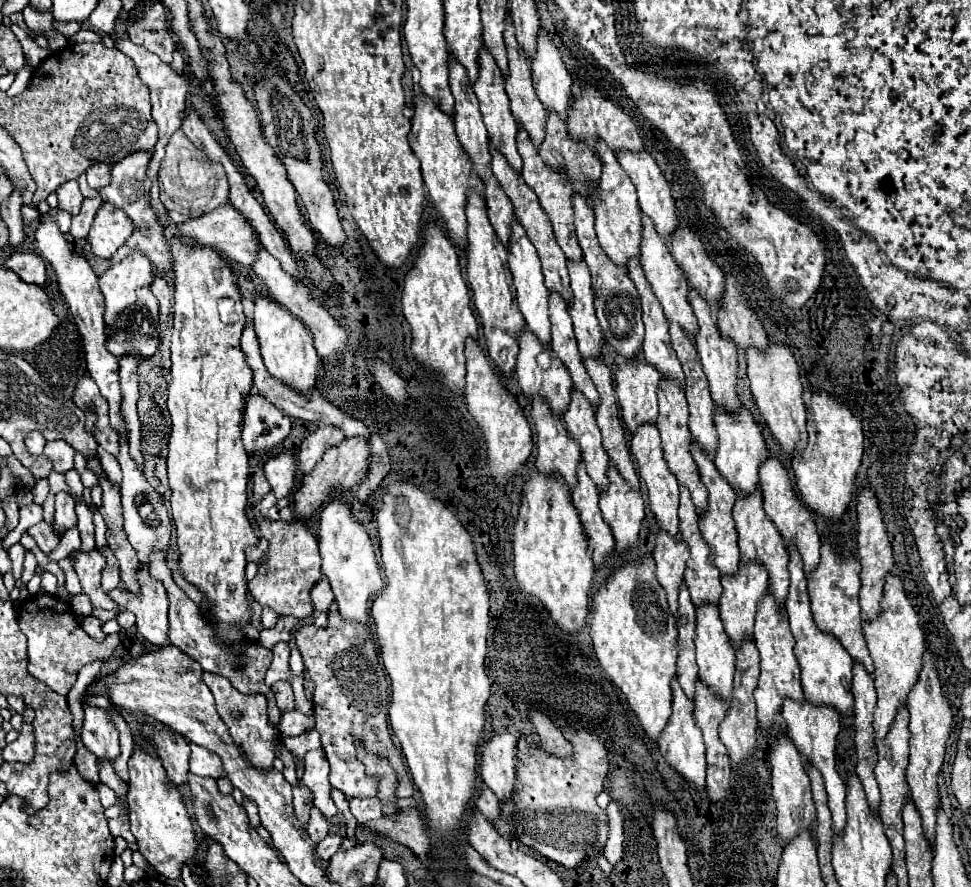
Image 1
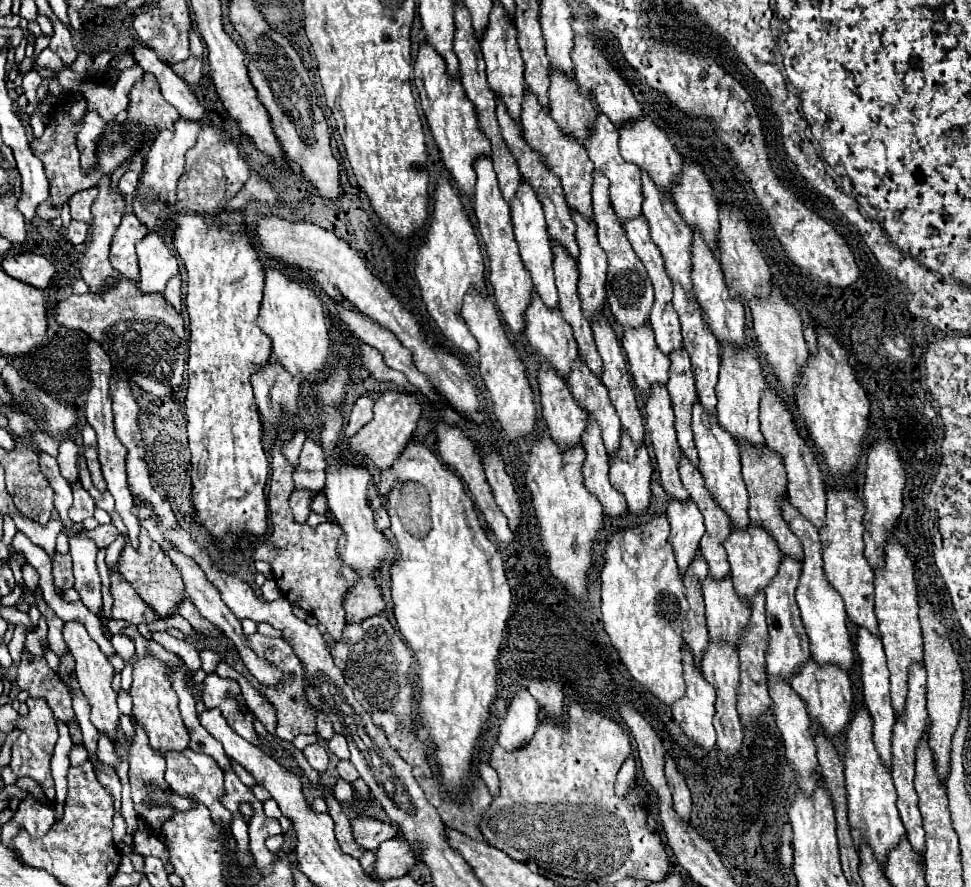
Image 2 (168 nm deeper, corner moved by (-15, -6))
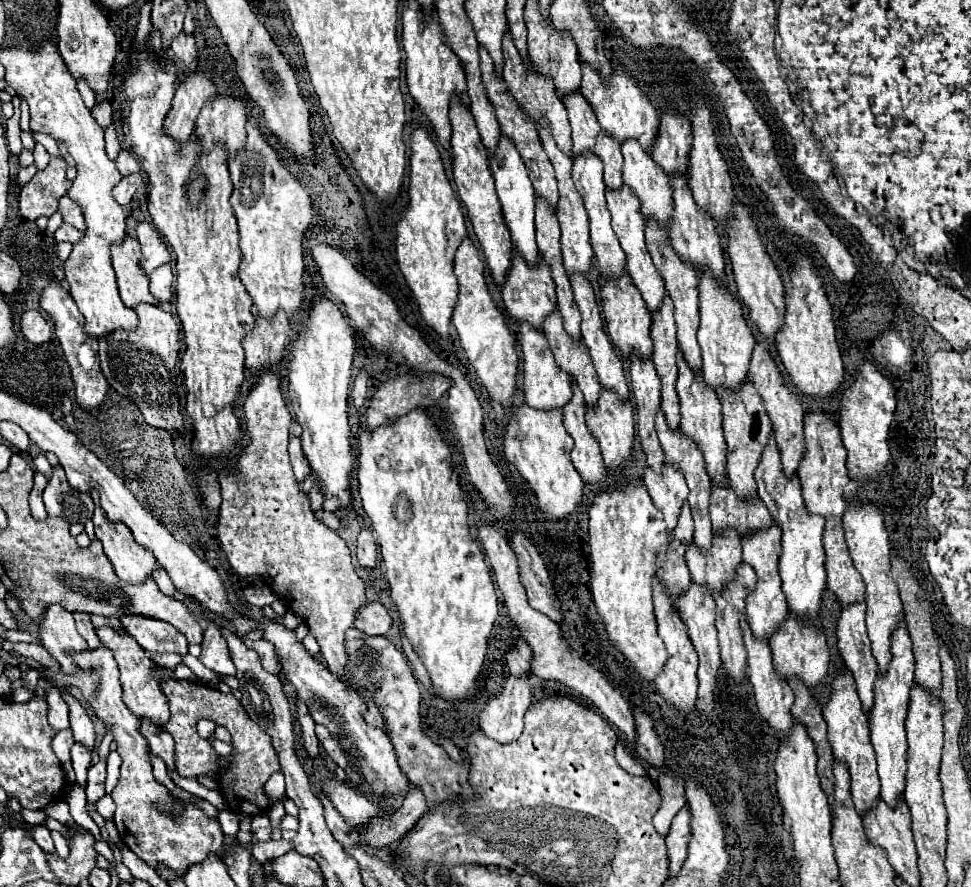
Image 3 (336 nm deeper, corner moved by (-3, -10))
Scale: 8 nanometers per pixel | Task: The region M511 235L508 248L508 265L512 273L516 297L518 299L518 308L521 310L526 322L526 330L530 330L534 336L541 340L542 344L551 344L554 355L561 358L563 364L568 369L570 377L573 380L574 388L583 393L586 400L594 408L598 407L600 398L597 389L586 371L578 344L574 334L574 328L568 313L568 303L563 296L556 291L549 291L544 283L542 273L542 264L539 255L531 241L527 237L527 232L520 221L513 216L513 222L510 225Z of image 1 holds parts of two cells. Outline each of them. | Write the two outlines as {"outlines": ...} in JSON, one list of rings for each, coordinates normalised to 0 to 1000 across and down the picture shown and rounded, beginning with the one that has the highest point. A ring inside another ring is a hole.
{"outlines":[[[[528,244],[525,254],[526,265],[523,280],[523,299],[527,308],[533,347],[537,349],[542,363],[542,372],[546,372],[550,379],[557,383],[558,388],[567,386],[567,364],[565,363],[564,337],[565,326],[560,319],[558,298],[555,287],[547,272],[543,267],[543,262],[536,249]]],[[[565,329],[564,352],[567,364],[566,388],[571,400],[578,404],[579,409],[582,410],[590,428],[591,437],[600,443],[604,451],[615,460],[618,449],[596,398],[590,365],[585,353],[585,342],[577,330]]]]}

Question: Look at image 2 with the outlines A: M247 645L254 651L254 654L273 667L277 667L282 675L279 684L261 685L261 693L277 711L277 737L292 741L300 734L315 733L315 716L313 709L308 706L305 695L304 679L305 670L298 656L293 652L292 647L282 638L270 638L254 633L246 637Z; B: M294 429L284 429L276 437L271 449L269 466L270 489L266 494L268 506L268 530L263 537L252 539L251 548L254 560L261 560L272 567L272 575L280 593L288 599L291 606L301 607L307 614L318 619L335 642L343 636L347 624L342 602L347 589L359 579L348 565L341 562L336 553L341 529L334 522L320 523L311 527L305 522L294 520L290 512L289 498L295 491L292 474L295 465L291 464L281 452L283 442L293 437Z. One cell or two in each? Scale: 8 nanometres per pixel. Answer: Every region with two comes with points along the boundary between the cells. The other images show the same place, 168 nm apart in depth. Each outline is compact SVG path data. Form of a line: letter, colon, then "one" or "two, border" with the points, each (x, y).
A: one
B: one

